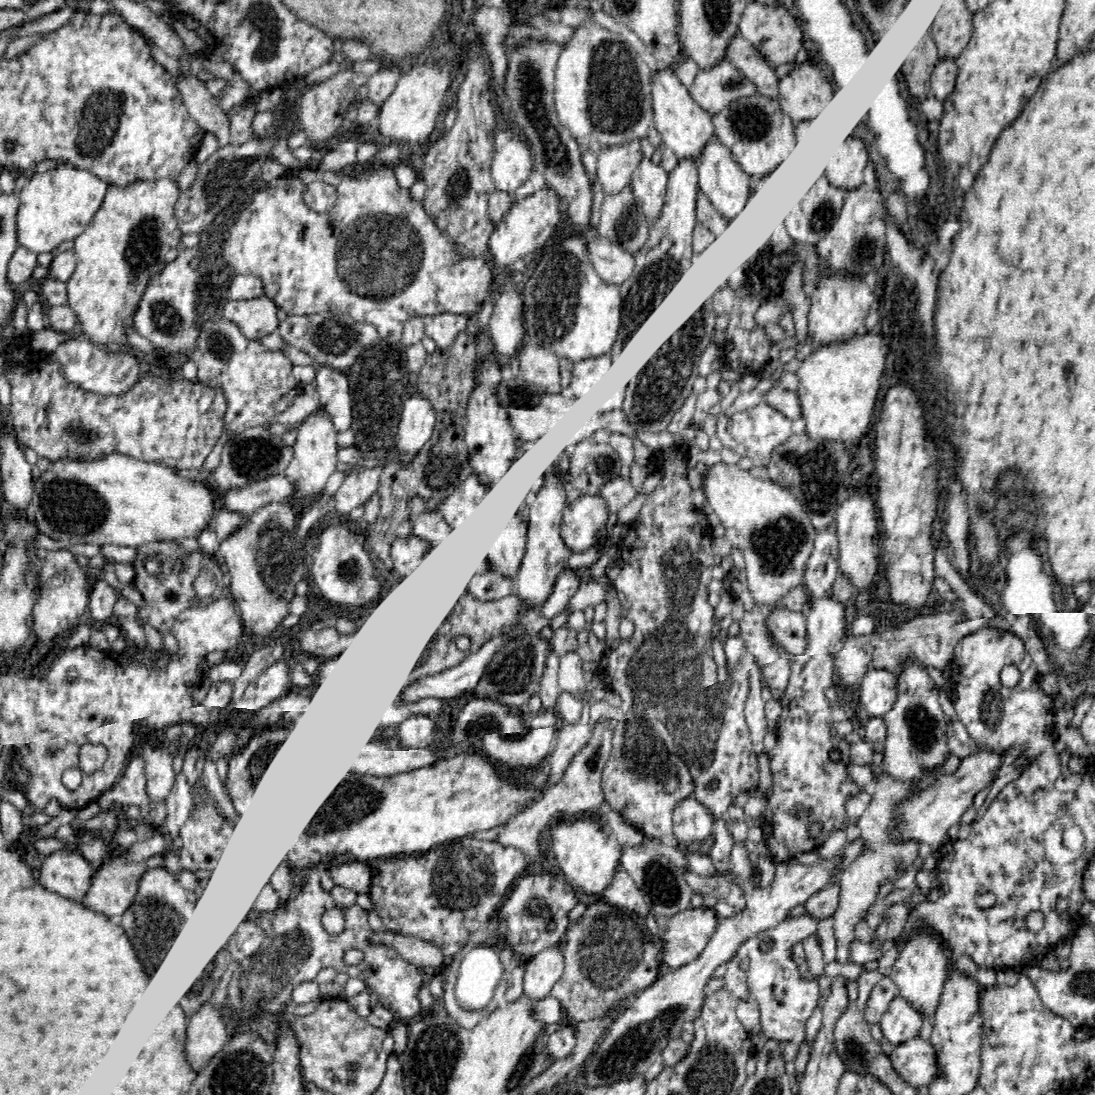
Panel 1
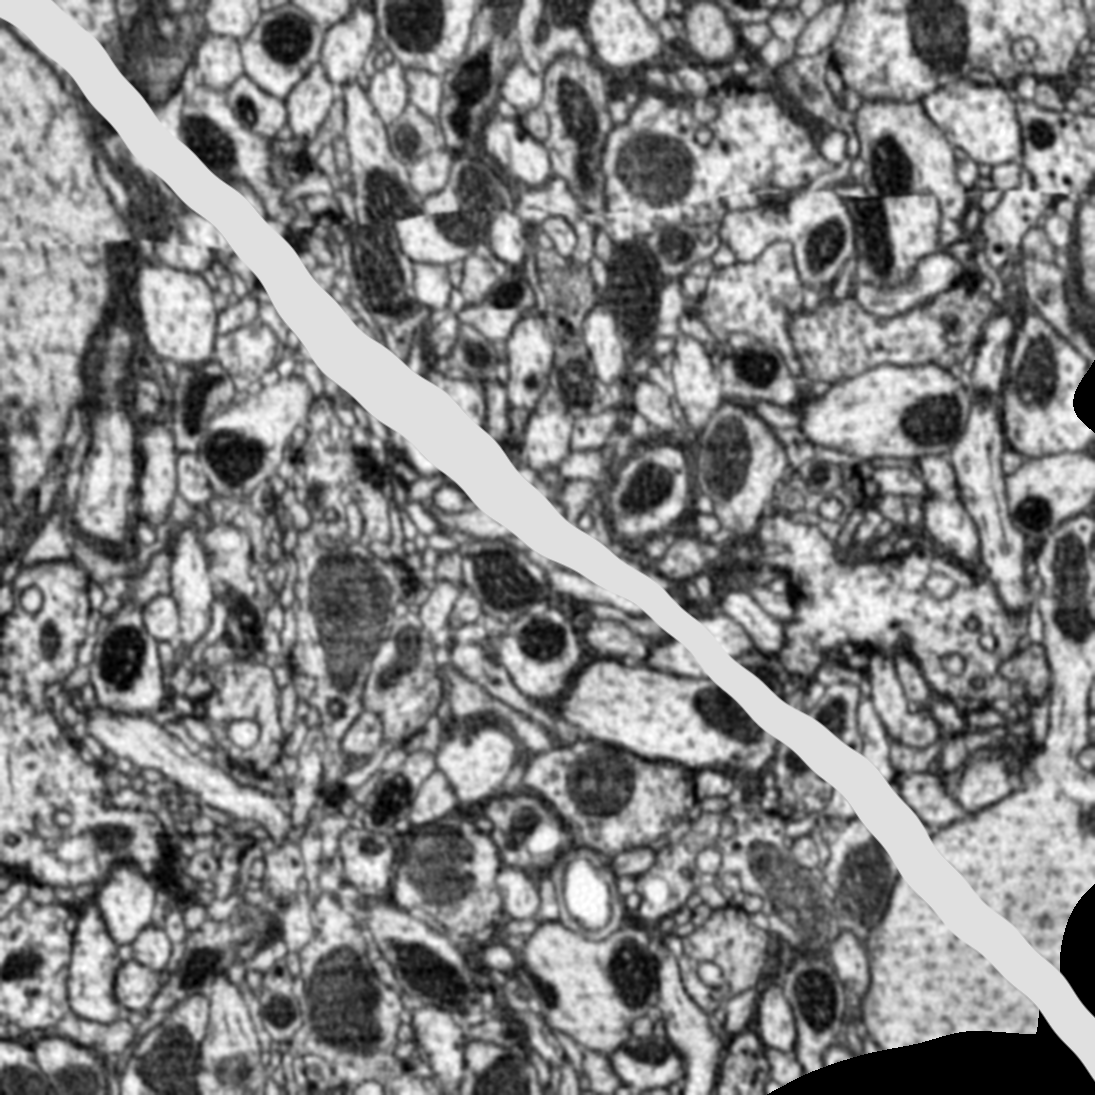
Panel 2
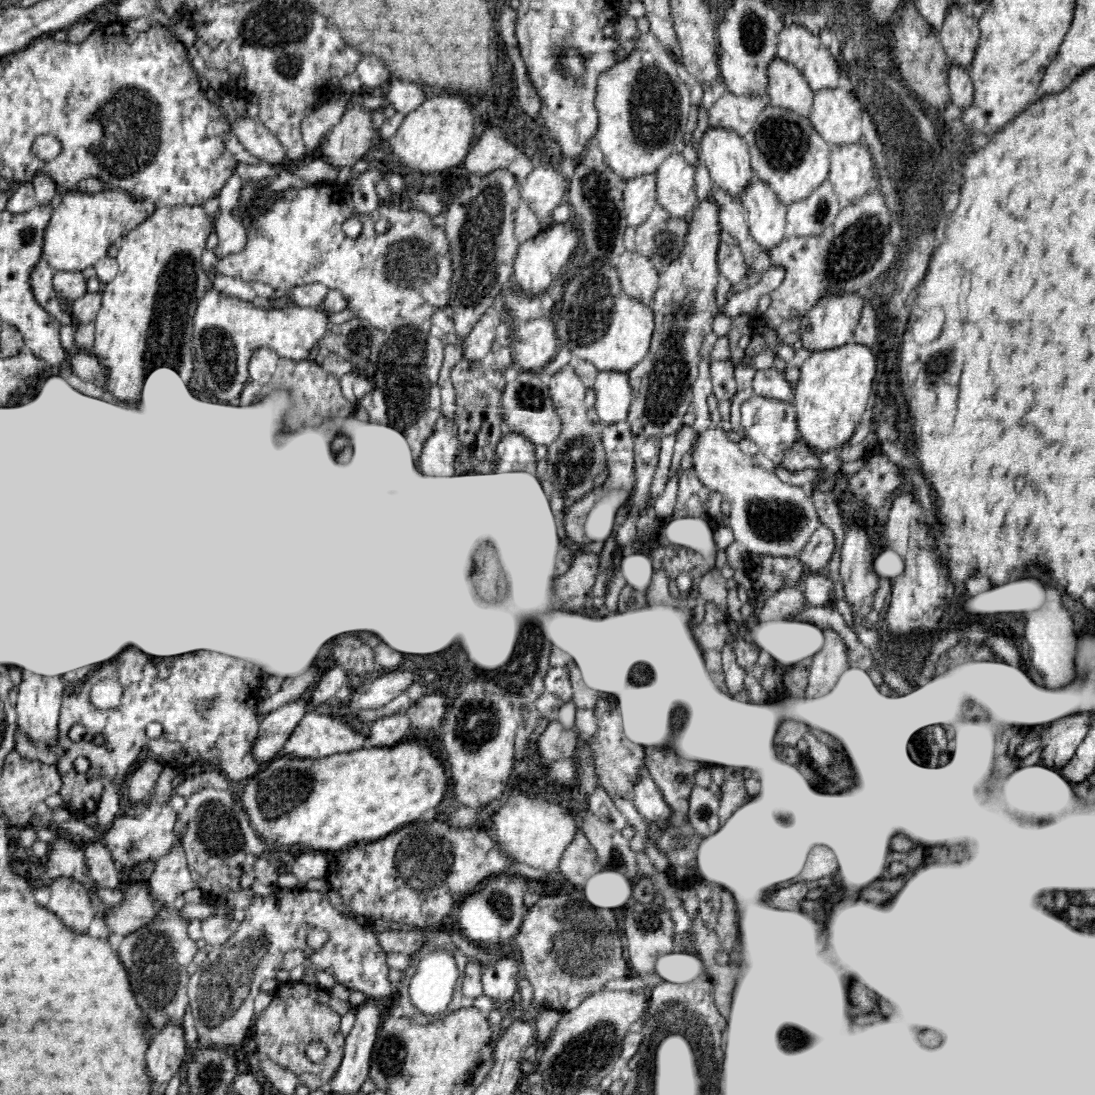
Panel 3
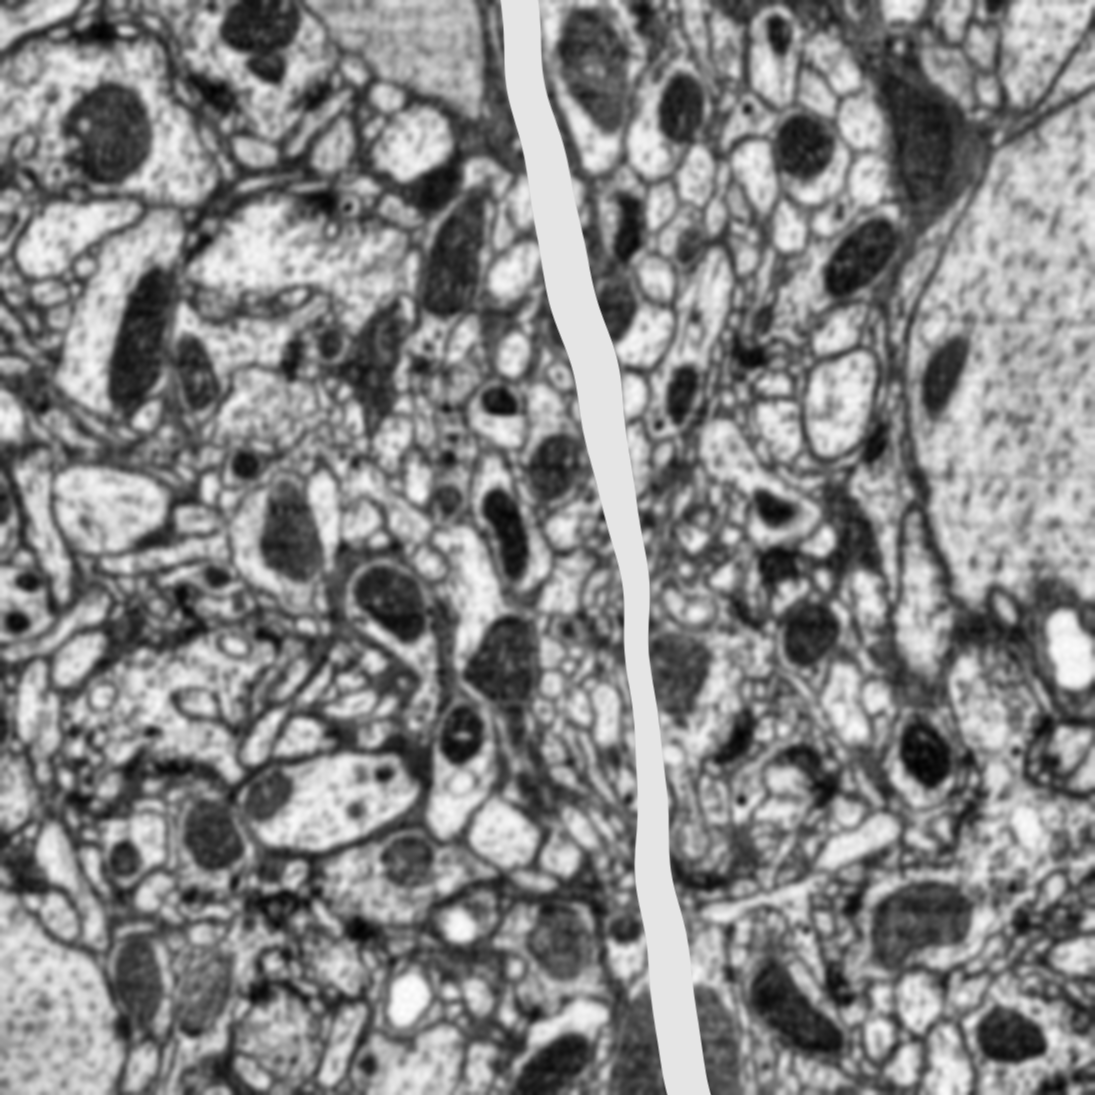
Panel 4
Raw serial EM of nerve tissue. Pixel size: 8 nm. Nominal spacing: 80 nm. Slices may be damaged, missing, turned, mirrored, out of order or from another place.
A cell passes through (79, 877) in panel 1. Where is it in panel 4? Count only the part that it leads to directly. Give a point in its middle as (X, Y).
(57, 914)

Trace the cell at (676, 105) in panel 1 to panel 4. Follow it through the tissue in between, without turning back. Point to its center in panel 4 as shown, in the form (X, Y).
(753, 165)

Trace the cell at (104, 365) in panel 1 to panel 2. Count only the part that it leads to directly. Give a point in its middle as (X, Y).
(936, 274)

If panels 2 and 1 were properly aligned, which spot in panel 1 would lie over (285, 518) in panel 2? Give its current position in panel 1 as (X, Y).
(721, 596)

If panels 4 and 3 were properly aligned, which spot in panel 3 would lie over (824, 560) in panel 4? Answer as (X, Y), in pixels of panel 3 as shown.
(814, 562)

